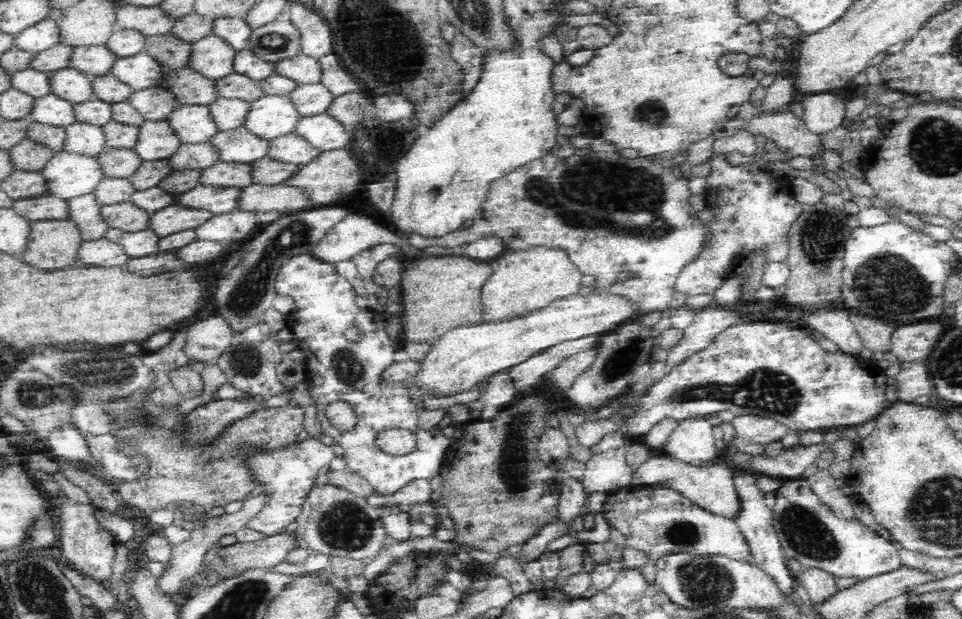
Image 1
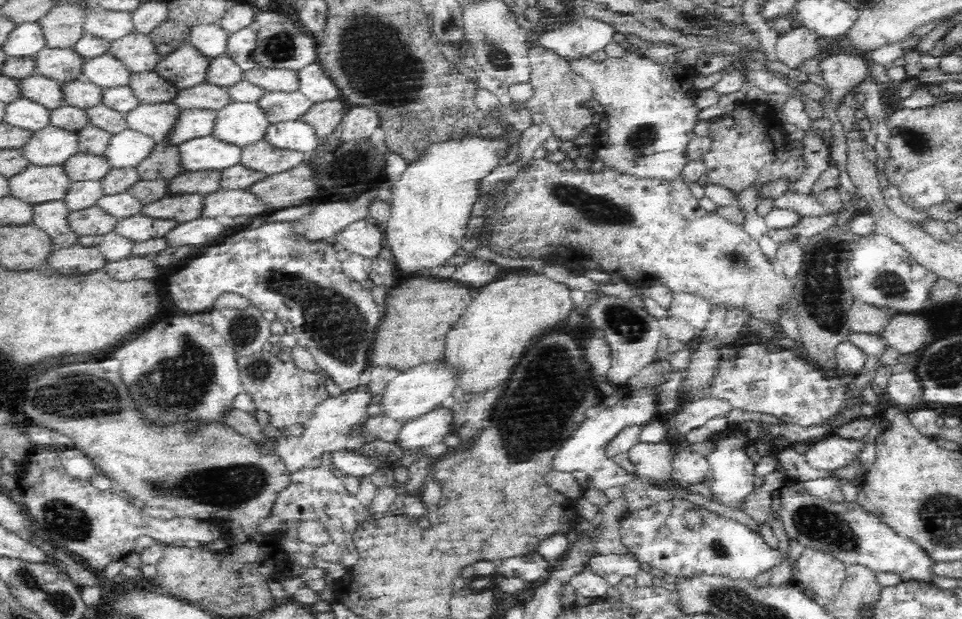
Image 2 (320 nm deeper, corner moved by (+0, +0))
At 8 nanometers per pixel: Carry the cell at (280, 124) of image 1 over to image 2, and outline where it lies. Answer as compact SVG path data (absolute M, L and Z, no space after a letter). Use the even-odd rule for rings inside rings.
M232 102L218 111L214 136L244 148L265 138L271 123L258 103Z

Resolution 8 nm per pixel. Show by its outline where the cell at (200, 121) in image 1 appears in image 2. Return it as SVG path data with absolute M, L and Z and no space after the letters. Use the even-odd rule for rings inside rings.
M174 102L140 104L127 113L126 119L130 130L146 134L160 144L172 135L182 111Z

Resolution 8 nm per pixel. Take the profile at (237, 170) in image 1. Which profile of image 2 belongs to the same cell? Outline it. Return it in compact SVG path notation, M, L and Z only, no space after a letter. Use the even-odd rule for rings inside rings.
M185 170L168 181L168 194L208 195L222 189L222 170Z

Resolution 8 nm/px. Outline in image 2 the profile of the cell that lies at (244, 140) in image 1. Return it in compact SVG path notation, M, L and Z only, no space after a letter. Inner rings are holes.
M218 136L188 140L179 144L184 170L224 170L240 163L242 147L226 143Z

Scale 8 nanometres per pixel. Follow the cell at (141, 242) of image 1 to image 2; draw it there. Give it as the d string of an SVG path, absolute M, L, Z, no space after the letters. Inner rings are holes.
M112 231L105 235L80 236L77 243L82 246L96 247L102 251L106 260L116 262L130 257L132 248L137 242Z

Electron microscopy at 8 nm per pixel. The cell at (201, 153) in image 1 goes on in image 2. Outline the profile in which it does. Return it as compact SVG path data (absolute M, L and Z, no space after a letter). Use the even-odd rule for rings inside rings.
M160 143L156 144L148 158L138 164L138 175L146 180L169 180L182 174L182 153L177 144Z

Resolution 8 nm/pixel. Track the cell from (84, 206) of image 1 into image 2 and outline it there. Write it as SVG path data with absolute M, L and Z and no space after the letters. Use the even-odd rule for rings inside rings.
M64 199L34 205L32 223L42 227L52 237L55 248L75 245L80 238L68 223L70 211Z

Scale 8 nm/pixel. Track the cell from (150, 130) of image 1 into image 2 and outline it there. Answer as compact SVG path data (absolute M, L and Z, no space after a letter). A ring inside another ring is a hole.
M124 130L121 134L112 135L104 156L112 168L138 166L148 158L156 145L152 138L134 130Z

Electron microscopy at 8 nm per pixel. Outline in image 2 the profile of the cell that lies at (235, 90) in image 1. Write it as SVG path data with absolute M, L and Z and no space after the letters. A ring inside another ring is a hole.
M206 81L198 86L180 90L172 102L182 110L201 108L220 111L232 104L232 95L228 87Z

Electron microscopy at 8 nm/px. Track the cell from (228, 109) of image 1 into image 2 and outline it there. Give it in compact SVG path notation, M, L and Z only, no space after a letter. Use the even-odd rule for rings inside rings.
M186 109L180 112L179 122L166 143L182 144L188 140L215 134L218 111L210 109Z

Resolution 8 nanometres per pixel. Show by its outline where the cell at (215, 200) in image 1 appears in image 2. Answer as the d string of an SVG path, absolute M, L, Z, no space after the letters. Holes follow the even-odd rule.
M168 194L142 208L142 214L151 217L174 219L180 222L191 221L202 216L204 195Z

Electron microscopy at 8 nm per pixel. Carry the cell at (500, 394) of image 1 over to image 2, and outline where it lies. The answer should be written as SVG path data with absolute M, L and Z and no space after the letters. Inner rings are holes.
M449 405L435 408L405 422L400 430L400 438L395 443L403 449L415 450L442 442L446 434L453 432L453 418Z

